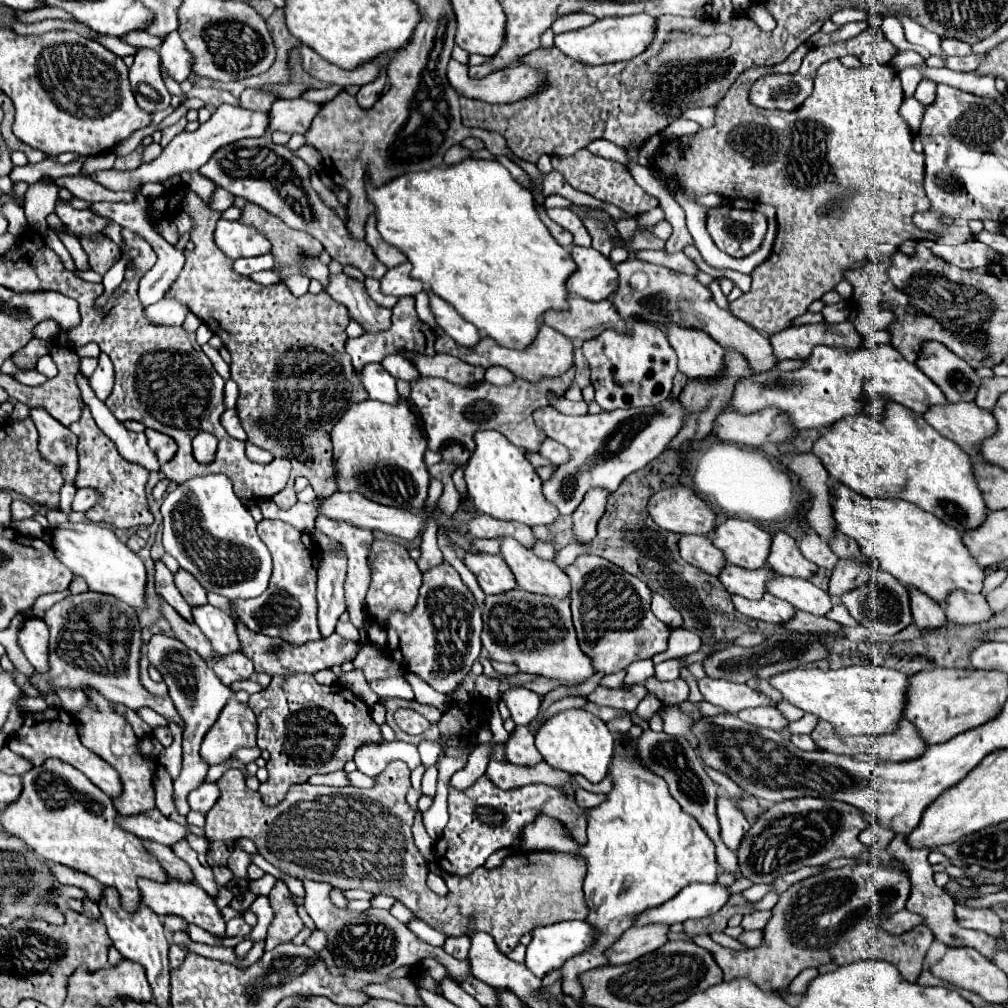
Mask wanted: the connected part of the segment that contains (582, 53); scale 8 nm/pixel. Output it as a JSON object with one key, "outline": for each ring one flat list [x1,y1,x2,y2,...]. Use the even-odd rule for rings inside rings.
{"outline":[[630,15,630,17,606,17,600,19,588,27,568,31,562,35,556,35,554,45,560,45,560,51,572,57,578,63,584,65,602,65,602,63,616,63,616,61,628,61,642,53,654,33,656,19,650,15]]}

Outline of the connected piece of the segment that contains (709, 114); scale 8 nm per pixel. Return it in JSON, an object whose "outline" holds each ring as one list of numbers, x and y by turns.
{"outline":[[700,107,700,109,688,109,686,113,682,113,682,117,698,121,698,123,700,123,702,127,710,127,710,125,714,123,714,107]]}

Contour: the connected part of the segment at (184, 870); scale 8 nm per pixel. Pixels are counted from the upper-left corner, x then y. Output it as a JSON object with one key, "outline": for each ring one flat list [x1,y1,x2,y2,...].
{"outline":[[140,839,140,841,144,845,144,849,148,849,158,859,158,863,166,869,166,873,170,877,176,877,176,879,182,879,182,881,192,881,192,871,188,869,188,865,184,865,182,859,178,859,172,853,172,849,164,847,164,845,156,845,152,841,144,841,144,839]]}

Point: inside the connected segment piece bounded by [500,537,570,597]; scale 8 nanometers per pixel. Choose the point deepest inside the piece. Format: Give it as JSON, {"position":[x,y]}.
{"position":[533,574]}

